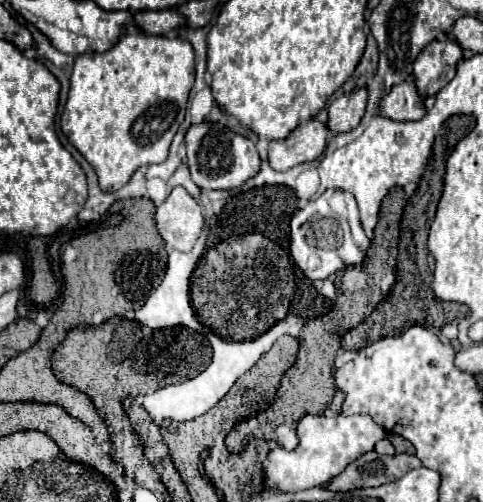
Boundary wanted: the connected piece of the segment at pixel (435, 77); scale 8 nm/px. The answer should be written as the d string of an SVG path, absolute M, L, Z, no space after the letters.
M456 39L432 41L422 49L422 53L414 61L414 77L416 87L422 99L436 95L442 87L446 87L456 73L456 65L462 59L464 49Z

